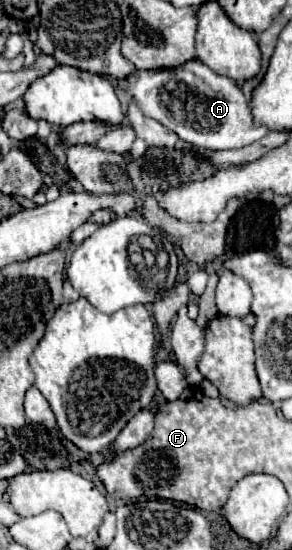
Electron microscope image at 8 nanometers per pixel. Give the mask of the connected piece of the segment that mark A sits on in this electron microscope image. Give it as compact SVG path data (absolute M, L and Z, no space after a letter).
M189 60L177 68L169 70L137 70L123 78L123 86L129 92L131 100L141 108L141 112L149 118L155 118L175 134L179 134L181 140L201 148L201 150L231 150L231 148L243 148L253 144L257 138L263 138L269 130L265 126L253 126L251 106L239 86L227 78L215 74L209 66L205 66L199 60Z

